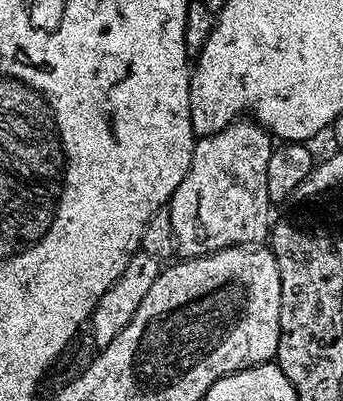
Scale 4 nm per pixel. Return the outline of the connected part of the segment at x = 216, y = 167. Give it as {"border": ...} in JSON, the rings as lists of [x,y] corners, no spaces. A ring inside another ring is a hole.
{"border":[[[240,119],[195,142],[185,179],[169,202],[176,250],[184,258],[203,257],[218,249],[251,247],[268,240],[273,203],[265,187],[265,167],[273,138],[262,125]]]}

